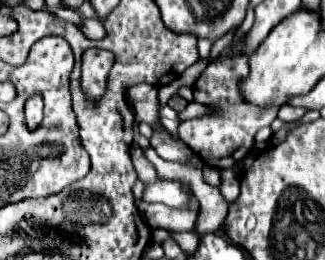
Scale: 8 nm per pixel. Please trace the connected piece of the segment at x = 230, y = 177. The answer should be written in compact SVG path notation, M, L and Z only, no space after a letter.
M229 168L226 170L220 170L221 186L220 191L228 205L230 205L240 193L240 178L235 169Z

